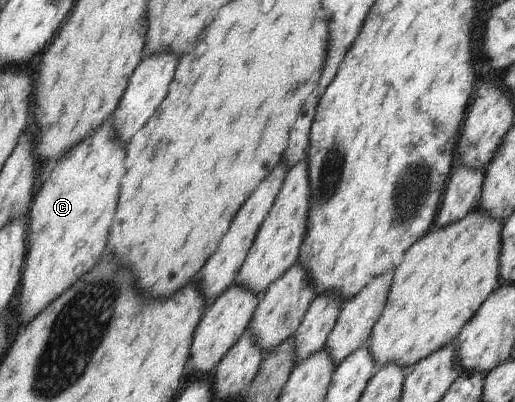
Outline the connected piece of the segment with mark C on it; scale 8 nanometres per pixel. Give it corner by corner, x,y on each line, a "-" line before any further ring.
107,120
92,135
83,139
58,160
49,178
35,194
27,214
27,249
19,286
21,327
30,323
97,264
97,260
93,258
99,258
105,250
109,226
117,208
121,181
126,173
125,155
125,145
116,138
112,123

